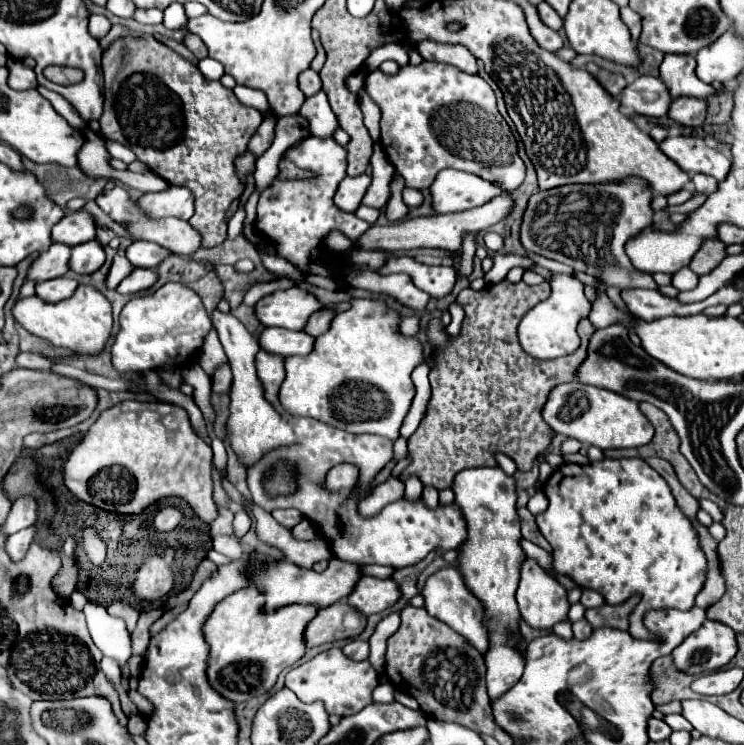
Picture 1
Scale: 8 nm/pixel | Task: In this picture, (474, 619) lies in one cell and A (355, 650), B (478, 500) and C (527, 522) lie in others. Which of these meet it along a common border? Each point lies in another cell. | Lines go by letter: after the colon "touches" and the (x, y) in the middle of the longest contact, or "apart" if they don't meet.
A: apart
B: touches (482, 604)
C: apart

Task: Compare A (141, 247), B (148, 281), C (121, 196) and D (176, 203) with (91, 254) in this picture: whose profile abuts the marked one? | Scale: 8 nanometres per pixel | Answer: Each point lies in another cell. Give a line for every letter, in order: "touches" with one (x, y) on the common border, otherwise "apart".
A: apart
B: apart
C: apart
D: apart

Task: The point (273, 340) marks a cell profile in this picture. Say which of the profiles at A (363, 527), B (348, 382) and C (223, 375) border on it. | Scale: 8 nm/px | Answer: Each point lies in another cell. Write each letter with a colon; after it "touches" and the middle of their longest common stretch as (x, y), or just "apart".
A: touches (272, 352)
B: touches (305, 354)
C: apart

